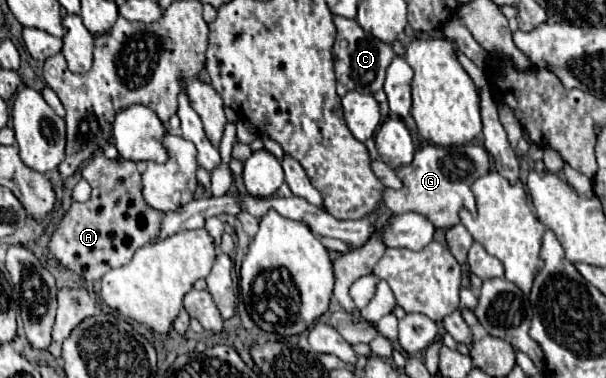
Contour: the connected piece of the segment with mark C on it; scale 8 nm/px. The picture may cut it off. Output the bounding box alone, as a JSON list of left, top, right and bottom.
[333,16,395,96]

